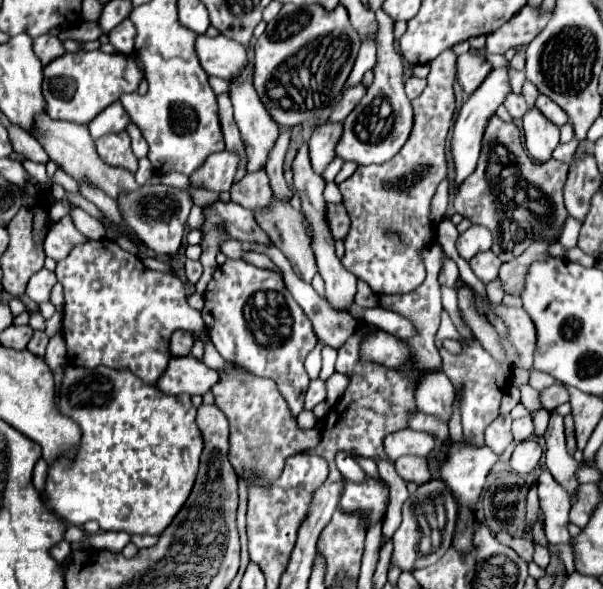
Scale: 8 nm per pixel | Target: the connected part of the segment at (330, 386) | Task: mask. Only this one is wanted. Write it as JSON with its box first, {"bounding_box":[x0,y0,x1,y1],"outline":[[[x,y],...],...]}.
{"bounding_box":[326,373,350,407],"outline":[[[332,373],[326,379],[326,403],[330,407],[338,403],[338,397],[342,397],[342,393],[346,391],[348,383],[350,383],[350,379],[344,373]]]}

